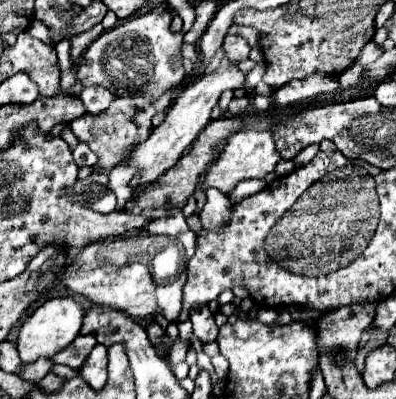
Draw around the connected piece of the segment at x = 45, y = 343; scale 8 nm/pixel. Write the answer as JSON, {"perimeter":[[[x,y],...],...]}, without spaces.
{"perimeter":[[[49,298],[47,302],[43,302],[21,326],[19,336],[17,336],[17,350],[19,350],[19,358],[23,360],[23,364],[31,364],[37,362],[41,356],[55,356],[57,352],[61,352],[63,348],[67,348],[81,330],[81,322],[83,322],[83,312],[85,308],[81,306],[81,302],[77,302],[75,298]]]}

